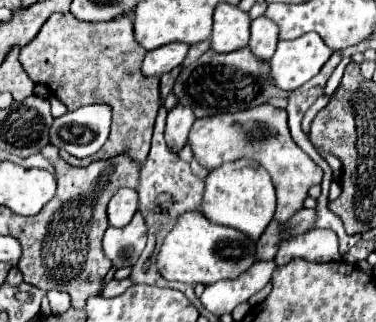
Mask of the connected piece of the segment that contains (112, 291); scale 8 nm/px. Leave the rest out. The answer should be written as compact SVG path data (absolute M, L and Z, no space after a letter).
M112 279L110 283L106 283L106 287L104 287L102 295L104 295L104 297L116 297L116 295L124 293L130 285L134 285L134 283L132 283L132 279L122 279L122 281Z

